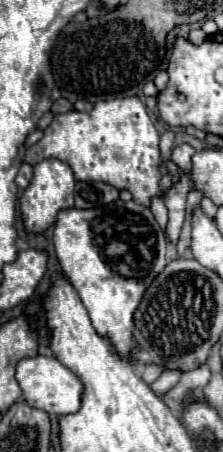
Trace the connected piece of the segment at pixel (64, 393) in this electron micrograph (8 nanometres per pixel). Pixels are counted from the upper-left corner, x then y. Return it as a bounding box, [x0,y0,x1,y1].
[17,355,83,415]

